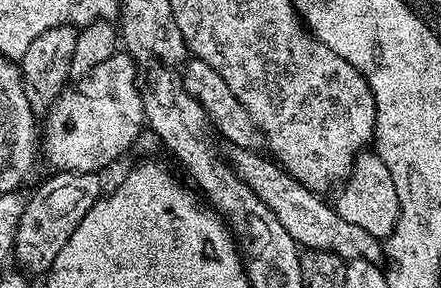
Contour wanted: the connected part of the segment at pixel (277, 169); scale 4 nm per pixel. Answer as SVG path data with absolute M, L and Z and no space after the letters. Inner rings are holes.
M251 148L231 149L230 163L242 182L274 210L278 222L286 226L286 231L290 233L290 238L294 238L301 249L316 249L318 251L330 252L338 255L345 262L350 260L368 260L372 264L380 264L385 259L386 252L382 247L381 237L368 234L362 230L362 226L354 226L351 222L346 222L344 218L336 213L335 207L331 203L324 201L323 195L317 194L312 189L307 188L302 182L280 167L275 159L267 155L260 155ZM268 159L268 160L267 160Z

